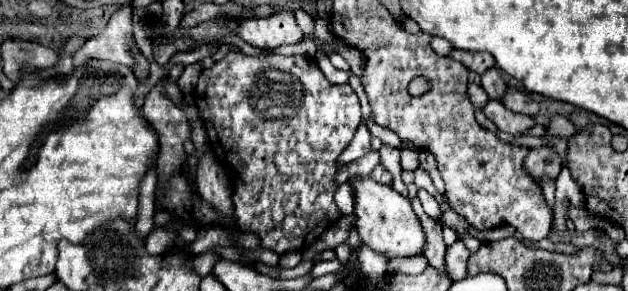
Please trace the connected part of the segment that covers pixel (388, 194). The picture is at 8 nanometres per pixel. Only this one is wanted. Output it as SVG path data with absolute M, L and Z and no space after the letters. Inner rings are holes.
M350 176L348 184L354 190L354 228L362 240L362 244L370 246L374 252L384 252L388 258L396 256L414 256L422 254L424 248L424 232L420 226L420 220L416 218L410 200L400 196L392 186L380 184L374 178L366 176Z

